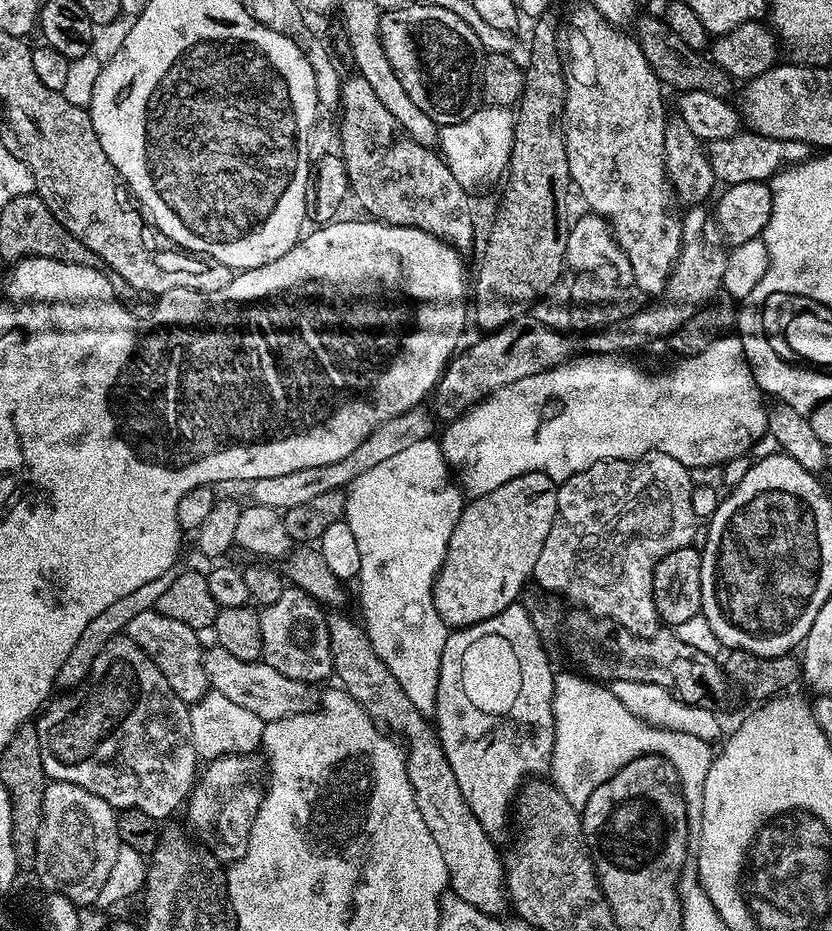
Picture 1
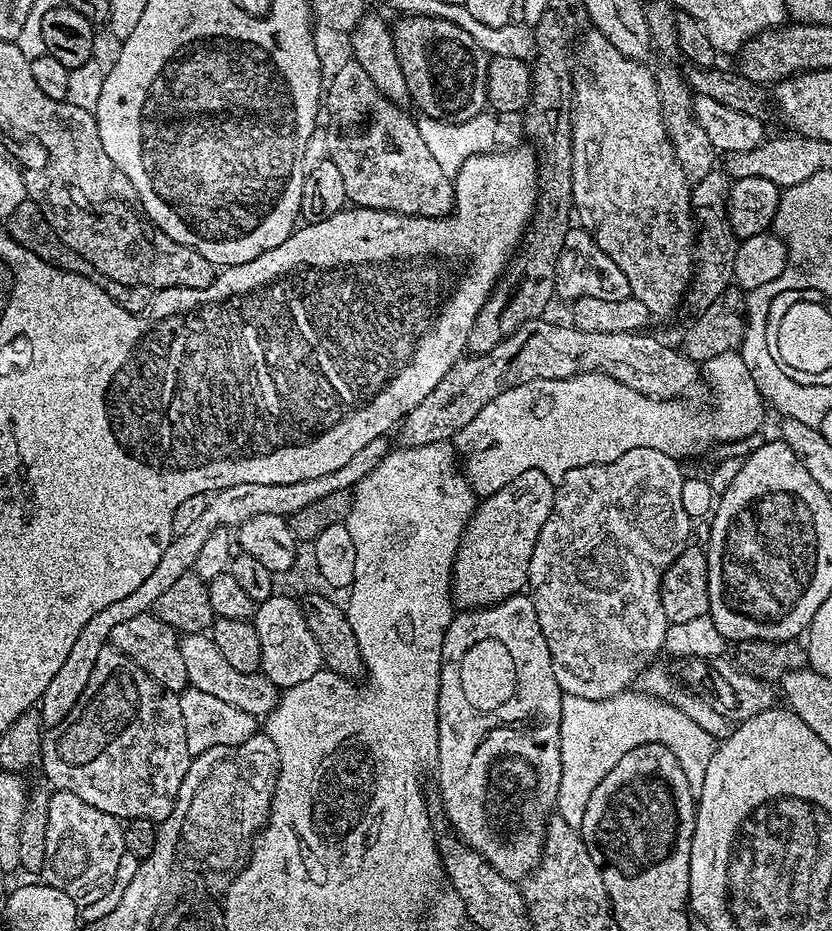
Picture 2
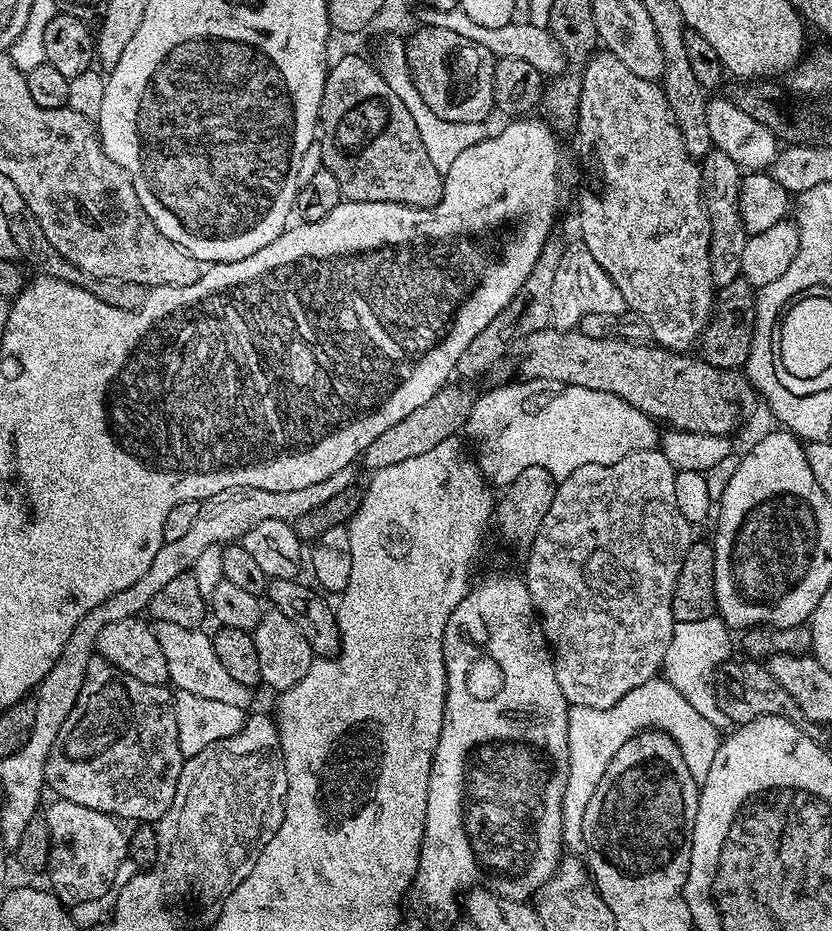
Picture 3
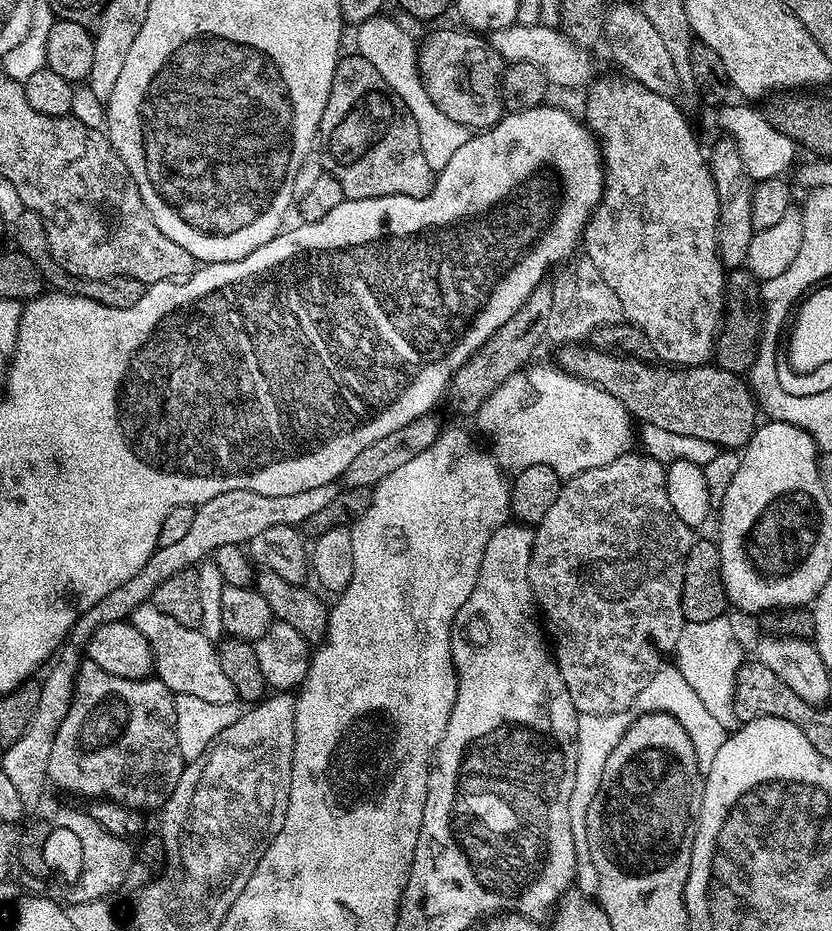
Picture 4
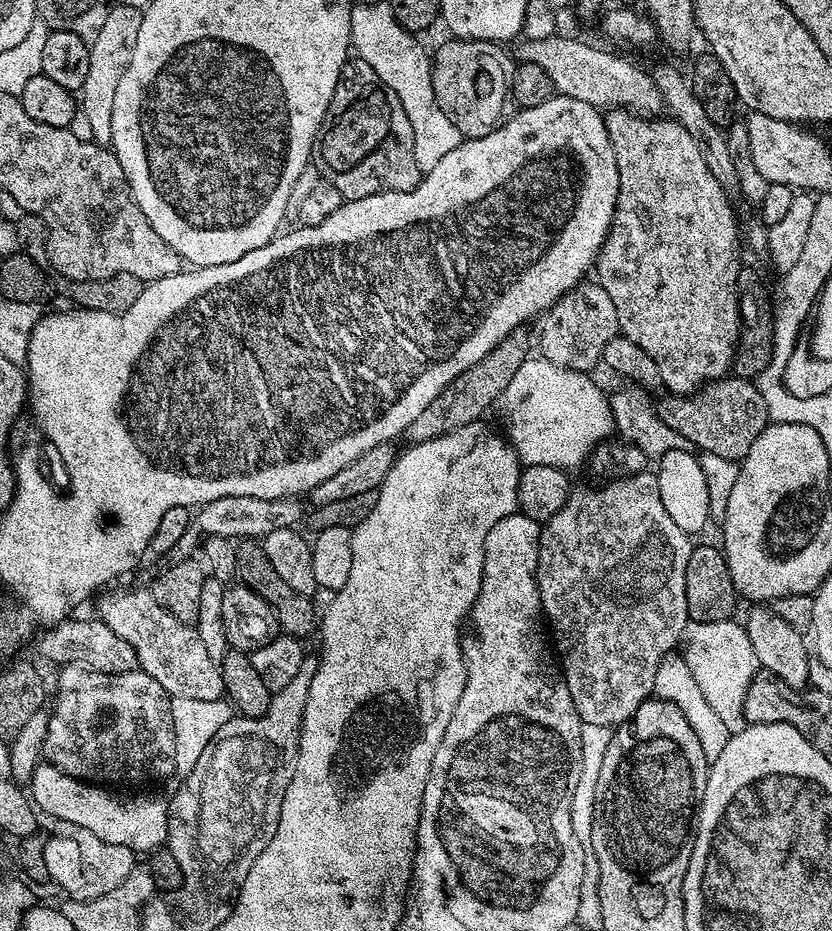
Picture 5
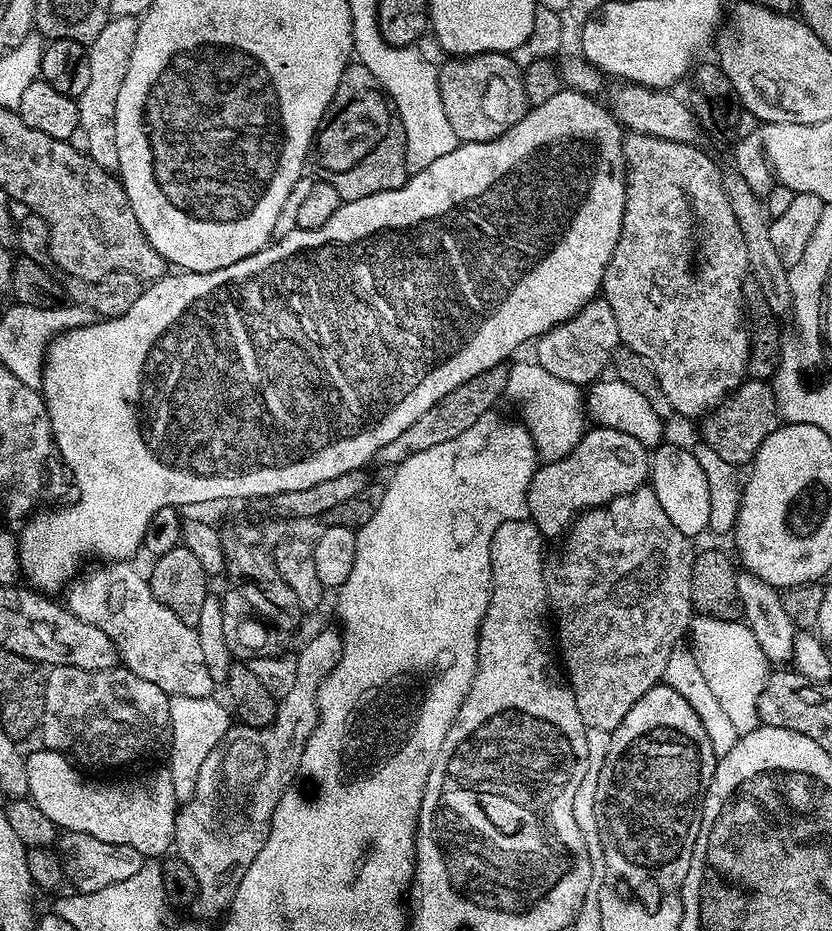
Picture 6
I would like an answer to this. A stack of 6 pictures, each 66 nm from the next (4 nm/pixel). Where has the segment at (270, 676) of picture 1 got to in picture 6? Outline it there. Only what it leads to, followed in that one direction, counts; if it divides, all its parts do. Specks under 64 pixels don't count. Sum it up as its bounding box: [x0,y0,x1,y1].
[67,562,218,698]

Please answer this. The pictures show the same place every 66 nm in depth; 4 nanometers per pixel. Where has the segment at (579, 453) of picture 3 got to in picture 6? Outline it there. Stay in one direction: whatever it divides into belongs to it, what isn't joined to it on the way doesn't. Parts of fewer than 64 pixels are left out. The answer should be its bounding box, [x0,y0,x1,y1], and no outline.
[507,362,586,461]

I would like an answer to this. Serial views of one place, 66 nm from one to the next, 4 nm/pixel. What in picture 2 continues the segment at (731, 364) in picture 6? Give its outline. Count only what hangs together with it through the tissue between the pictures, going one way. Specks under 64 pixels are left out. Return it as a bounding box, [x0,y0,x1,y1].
[572,30,698,316]

